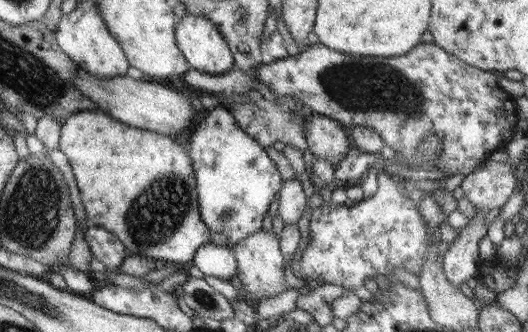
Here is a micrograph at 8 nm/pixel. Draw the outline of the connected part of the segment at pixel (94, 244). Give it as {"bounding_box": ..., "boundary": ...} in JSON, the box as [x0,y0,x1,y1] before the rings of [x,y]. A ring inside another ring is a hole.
{"bounding_box":[85,226,128,273],"boundary":[[[91,226],[85,232],[85,241],[99,262],[106,266],[109,273],[115,273],[116,268],[123,264],[128,255],[126,247],[105,228]]]}

